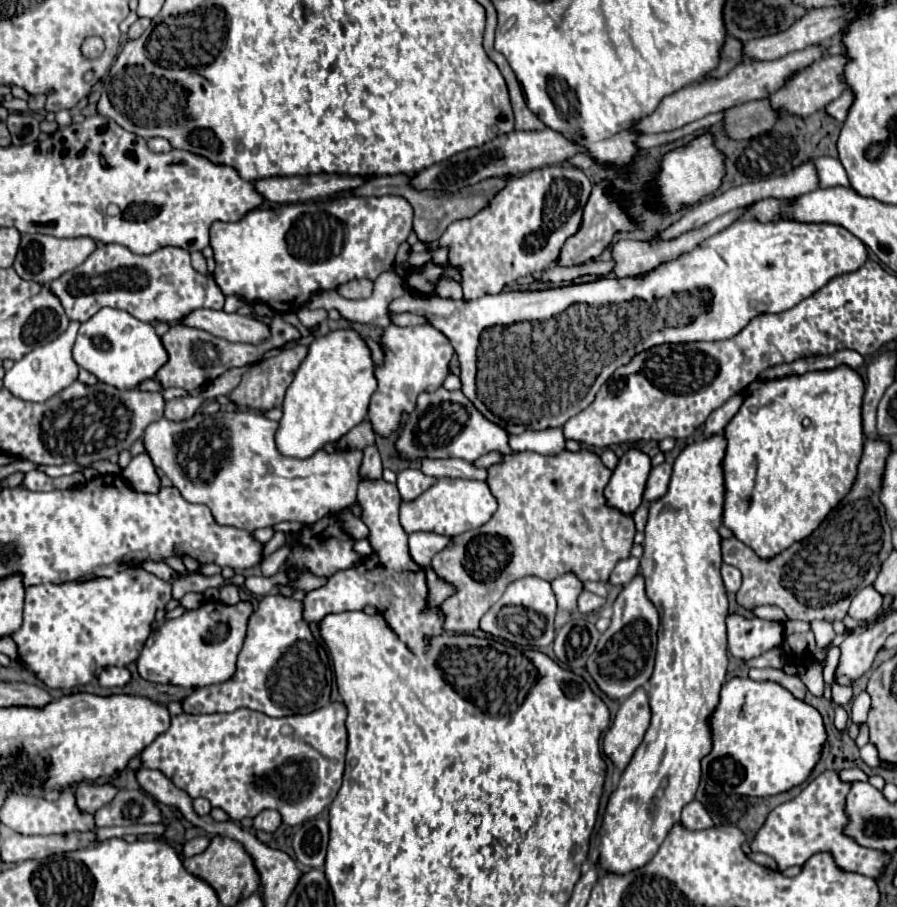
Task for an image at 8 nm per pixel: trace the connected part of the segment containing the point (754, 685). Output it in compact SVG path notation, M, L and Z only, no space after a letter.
M731 678L721 690L721 702L711 718L713 750L703 758L703 780L711 788L741 796L775 796L803 784L817 766L827 732L823 718L813 706L797 700L777 682L755 682L751 678Z

